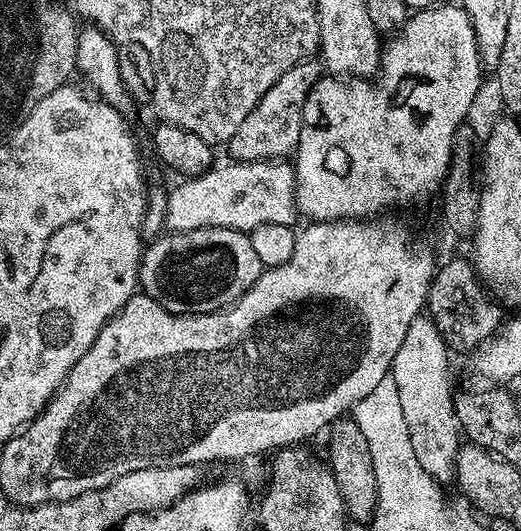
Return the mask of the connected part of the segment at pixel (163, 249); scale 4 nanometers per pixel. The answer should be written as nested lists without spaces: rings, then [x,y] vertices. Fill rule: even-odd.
[[[202,227],[192,231],[171,231],[150,240],[141,251],[138,286],[141,288],[142,294],[153,297],[153,301],[157,301],[157,305],[161,305],[166,311],[173,312],[174,315],[208,315],[211,311],[222,311],[224,307],[231,306],[240,295],[244,295],[263,276],[264,270],[261,257],[257,257],[257,252],[253,250],[250,234],[234,231],[233,229],[225,229],[224,227]]]

